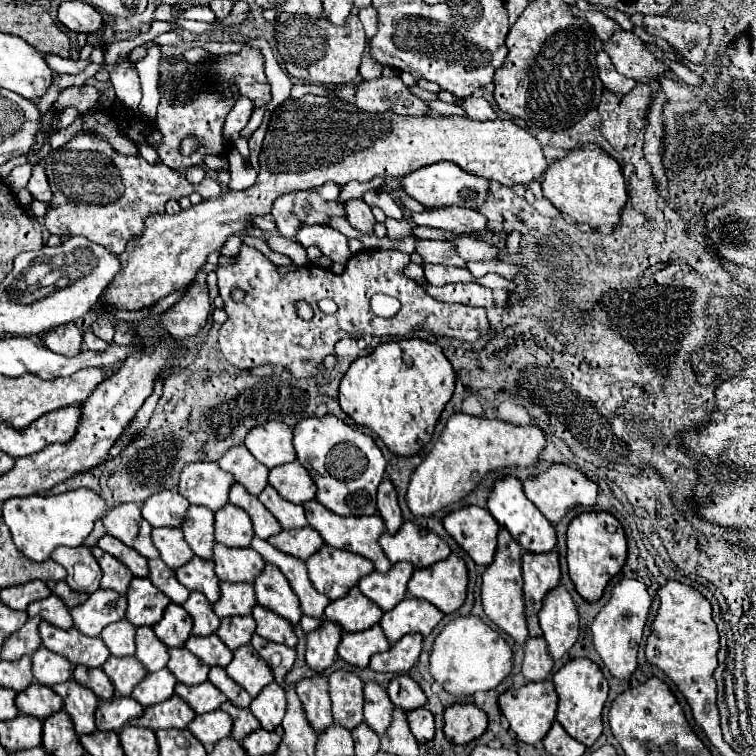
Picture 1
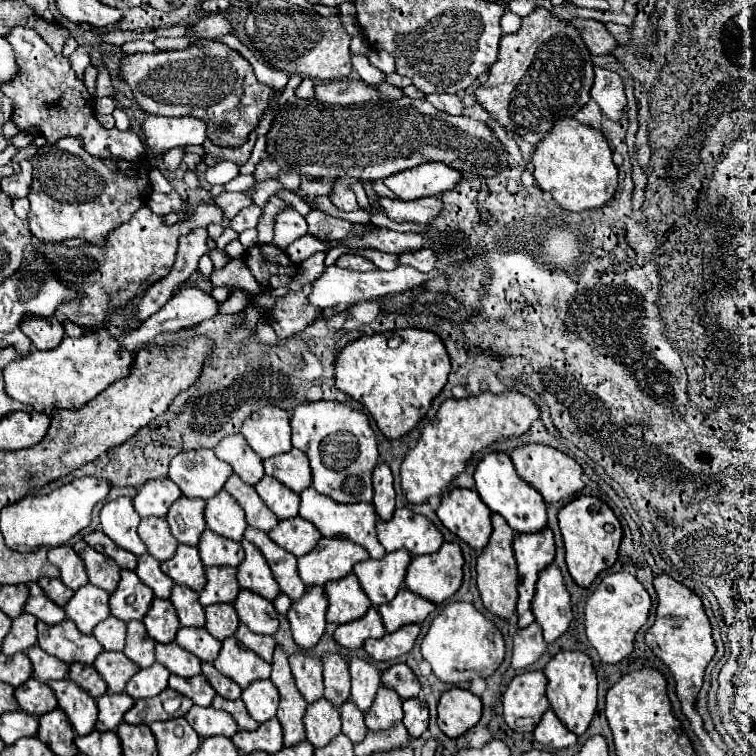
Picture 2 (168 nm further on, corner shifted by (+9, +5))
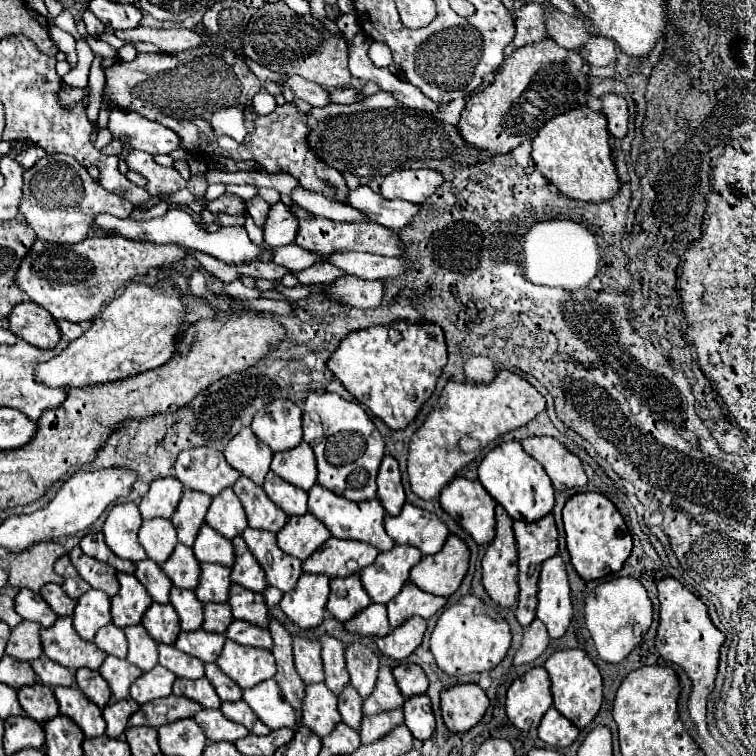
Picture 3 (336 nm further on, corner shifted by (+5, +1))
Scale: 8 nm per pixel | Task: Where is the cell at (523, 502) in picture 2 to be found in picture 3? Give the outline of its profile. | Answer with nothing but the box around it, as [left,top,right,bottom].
[478,442,554,522]

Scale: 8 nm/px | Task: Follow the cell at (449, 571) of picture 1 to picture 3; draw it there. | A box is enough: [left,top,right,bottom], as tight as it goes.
[410,534,470,598]

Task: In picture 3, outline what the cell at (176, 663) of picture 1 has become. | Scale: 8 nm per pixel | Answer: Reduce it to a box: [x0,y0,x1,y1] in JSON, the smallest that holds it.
[158,644,204,680]

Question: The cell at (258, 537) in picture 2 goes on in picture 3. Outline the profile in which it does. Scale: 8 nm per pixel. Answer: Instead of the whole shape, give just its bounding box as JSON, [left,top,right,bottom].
[242,528,302,592]

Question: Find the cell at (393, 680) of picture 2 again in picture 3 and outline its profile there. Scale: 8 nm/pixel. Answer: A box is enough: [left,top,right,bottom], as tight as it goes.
[394,664,428,698]

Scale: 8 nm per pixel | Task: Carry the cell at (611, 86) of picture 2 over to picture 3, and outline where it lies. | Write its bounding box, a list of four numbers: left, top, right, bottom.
[602,94,628,138]

